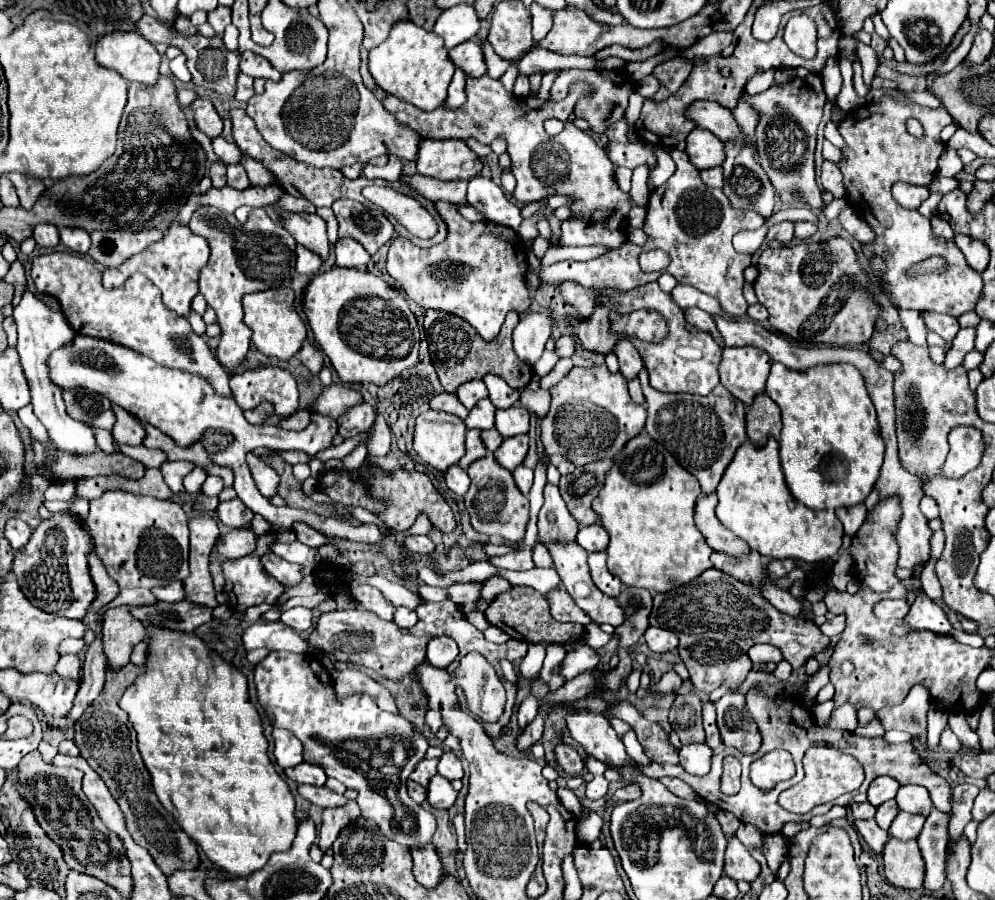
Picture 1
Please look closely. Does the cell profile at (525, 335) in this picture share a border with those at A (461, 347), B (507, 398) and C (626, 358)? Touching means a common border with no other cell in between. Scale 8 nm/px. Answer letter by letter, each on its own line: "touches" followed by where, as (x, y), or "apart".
A: touches (513, 346)
B: apart
C: apart

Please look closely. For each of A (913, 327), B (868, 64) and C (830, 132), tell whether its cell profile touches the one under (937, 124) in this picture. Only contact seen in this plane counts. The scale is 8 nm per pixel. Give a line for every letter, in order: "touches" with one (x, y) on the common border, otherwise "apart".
A: touches (910, 309)
B: apart
C: touches (841, 136)

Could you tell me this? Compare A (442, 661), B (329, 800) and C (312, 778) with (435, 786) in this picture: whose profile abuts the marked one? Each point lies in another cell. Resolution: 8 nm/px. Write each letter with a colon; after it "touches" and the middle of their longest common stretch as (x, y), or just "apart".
A: apart
B: apart
C: apart

